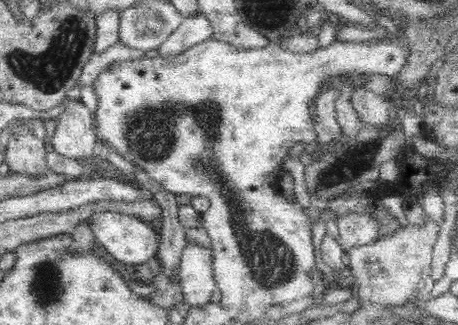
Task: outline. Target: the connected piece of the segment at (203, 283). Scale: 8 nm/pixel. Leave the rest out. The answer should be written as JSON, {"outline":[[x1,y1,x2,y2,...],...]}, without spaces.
{"outline":[[186,244,179,268,179,283,183,295,191,305,207,306,216,285,210,248]]}

